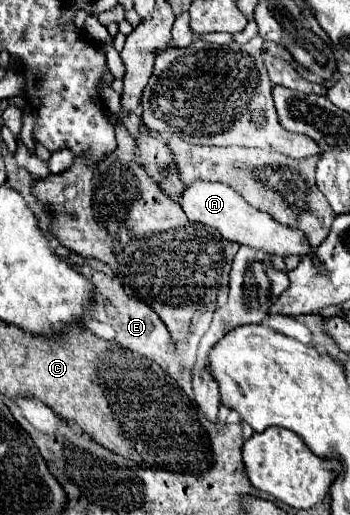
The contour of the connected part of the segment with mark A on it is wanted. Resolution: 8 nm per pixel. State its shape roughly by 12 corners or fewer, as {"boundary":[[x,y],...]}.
{"boundary":[[222,182],[182,194],[190,222],[270,256],[320,260],[300,228],[278,224]]}

